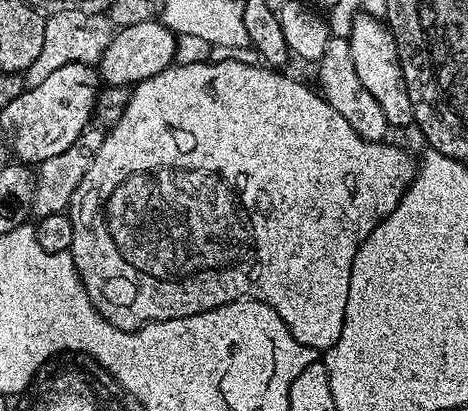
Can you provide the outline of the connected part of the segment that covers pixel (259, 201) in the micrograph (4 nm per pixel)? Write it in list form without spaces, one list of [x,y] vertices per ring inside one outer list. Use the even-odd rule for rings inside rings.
[[[219,59],[216,63],[182,63],[179,61],[166,67],[161,73],[134,84],[129,101],[122,104],[123,112],[120,113],[119,120],[112,125],[111,132],[109,129],[104,134],[103,144],[98,149],[97,155],[93,157],[88,172],[77,185],[69,206],[71,224],[73,225],[73,241],[69,254],[71,260],[75,262],[75,267],[79,270],[79,279],[85,285],[85,289],[89,293],[93,305],[101,313],[101,317],[105,317],[105,321],[109,321],[115,327],[120,327],[122,331],[134,331],[136,327],[142,327],[145,323],[160,323],[170,319],[193,317],[197,313],[205,313],[209,309],[223,307],[238,299],[256,299],[274,308],[277,317],[281,317],[281,321],[285,321],[289,333],[293,333],[293,337],[297,337],[297,341],[301,341],[301,345],[312,347],[317,353],[326,353],[335,344],[337,337],[341,337],[341,325],[345,321],[345,305],[349,305],[349,277],[353,269],[353,257],[357,257],[357,249],[365,241],[365,237],[369,237],[369,233],[373,233],[373,229],[381,220],[391,218],[393,209],[397,209],[397,205],[407,194],[407,186],[415,180],[417,159],[416,156],[411,156],[405,148],[394,147],[391,141],[382,143],[365,141],[365,137],[361,137],[357,133],[357,129],[353,129],[353,125],[349,125],[349,121],[345,121],[345,117],[341,117],[341,113],[337,113],[337,109],[333,109],[333,105],[329,105],[318,90],[310,91],[305,84],[298,83],[297,80],[290,79],[287,75],[282,75],[284,73],[282,70],[272,69],[267,65],[260,66],[258,67],[255,63],[242,63],[239,59]]]

